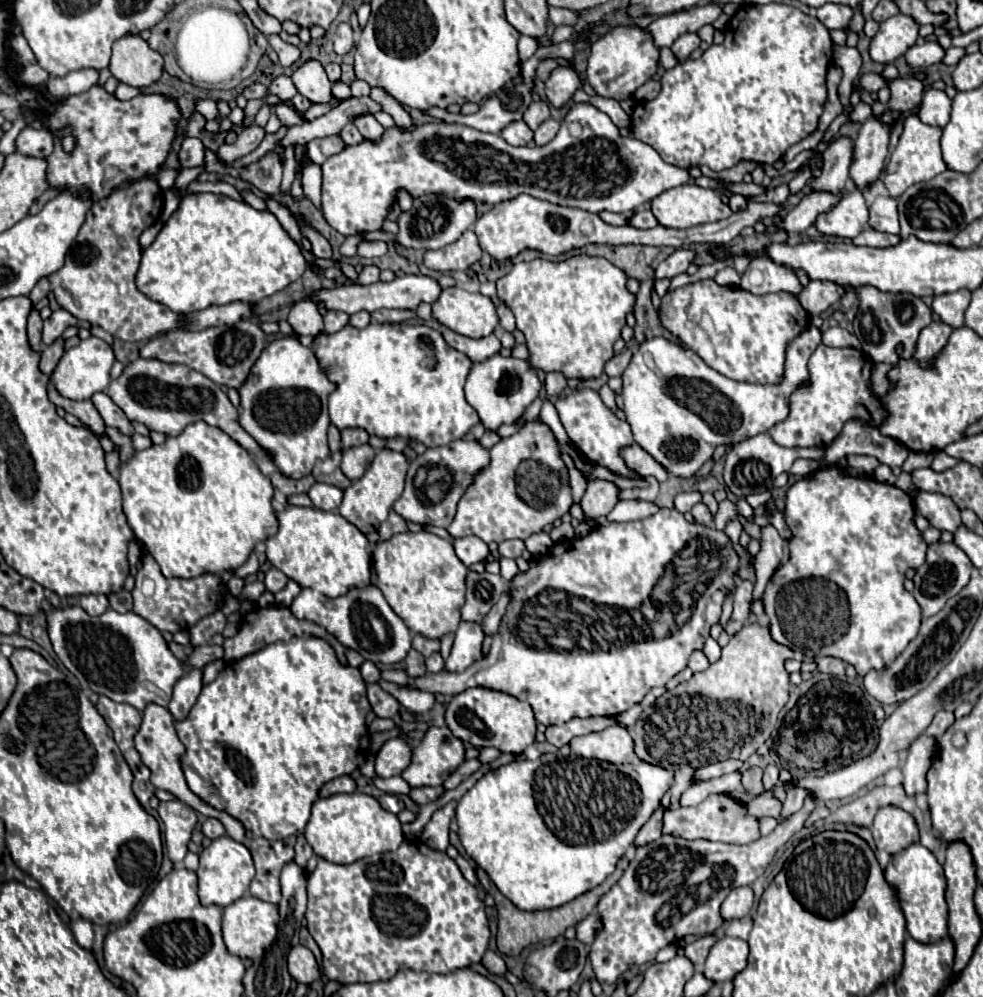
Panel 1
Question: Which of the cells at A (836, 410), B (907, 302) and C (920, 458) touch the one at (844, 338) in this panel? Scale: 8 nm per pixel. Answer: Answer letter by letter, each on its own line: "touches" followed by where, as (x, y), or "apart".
A: touches (839, 346)
B: touches (857, 339)
C: apart

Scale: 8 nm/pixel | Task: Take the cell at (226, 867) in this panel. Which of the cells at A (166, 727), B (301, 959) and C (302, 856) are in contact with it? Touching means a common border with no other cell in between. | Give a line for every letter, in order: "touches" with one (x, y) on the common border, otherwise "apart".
A: touches (234, 839)
B: apart
C: apart

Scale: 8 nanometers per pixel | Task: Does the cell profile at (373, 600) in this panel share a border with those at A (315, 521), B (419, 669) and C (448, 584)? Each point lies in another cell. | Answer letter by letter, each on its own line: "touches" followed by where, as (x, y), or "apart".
A: touches (335, 596)
B: touches (406, 655)
C: touches (392, 607)

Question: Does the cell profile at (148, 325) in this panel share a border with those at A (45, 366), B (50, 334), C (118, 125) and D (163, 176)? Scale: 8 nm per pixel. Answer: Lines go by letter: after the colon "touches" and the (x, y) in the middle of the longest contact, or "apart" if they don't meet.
A: apart
B: touches (76, 316)
C: touches (105, 196)
D: touches (155, 181)

